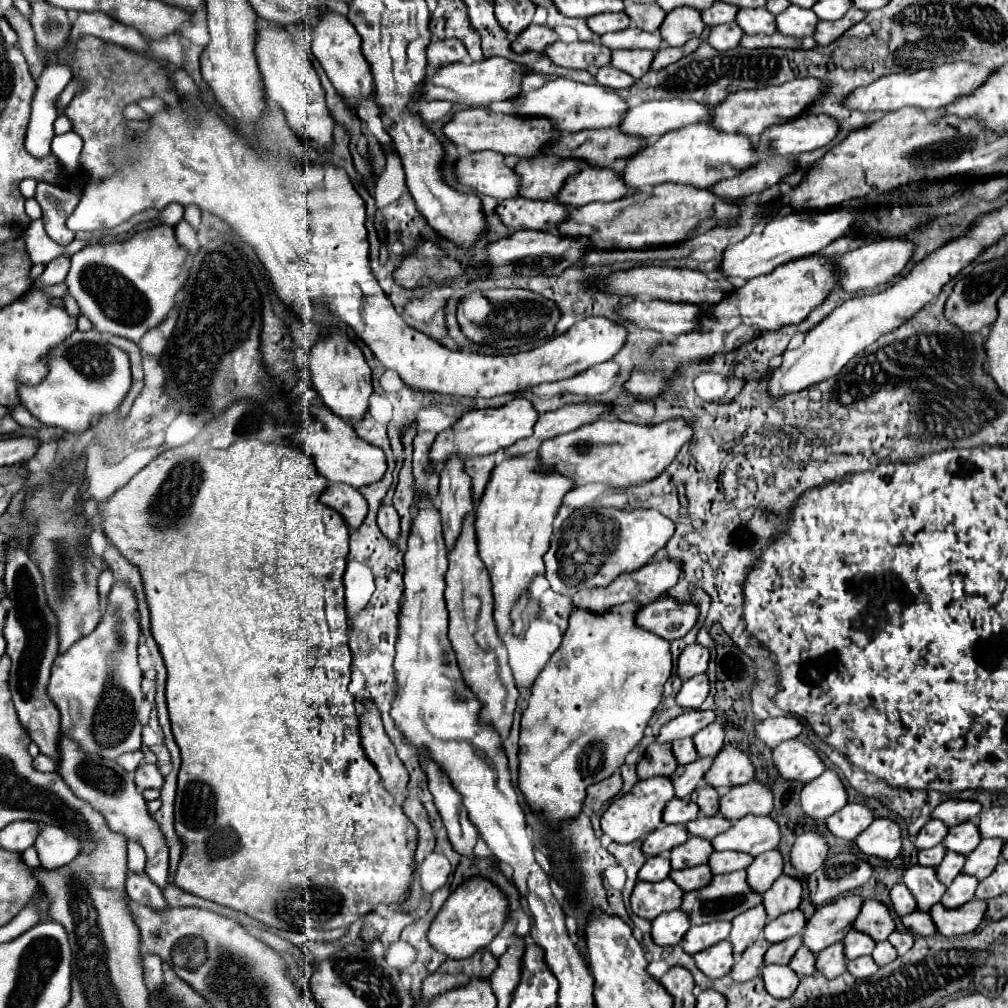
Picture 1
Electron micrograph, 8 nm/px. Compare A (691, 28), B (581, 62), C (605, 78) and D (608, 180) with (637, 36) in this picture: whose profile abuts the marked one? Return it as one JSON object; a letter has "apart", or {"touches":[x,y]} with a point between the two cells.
{"A":{"touches":[661,38]},"B":{"touches":[607,46]},"C":"apart","D":"apart"}

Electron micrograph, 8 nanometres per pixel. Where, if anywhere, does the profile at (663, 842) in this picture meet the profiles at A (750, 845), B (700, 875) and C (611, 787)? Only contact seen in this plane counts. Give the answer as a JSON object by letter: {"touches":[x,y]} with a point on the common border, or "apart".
{"A":"apart","B":"apart","C":"apart"}

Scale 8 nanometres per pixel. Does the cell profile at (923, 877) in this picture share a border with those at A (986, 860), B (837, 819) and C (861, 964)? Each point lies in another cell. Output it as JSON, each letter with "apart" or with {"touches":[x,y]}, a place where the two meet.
{"A":"apart","B":"apart","C":"apart"}

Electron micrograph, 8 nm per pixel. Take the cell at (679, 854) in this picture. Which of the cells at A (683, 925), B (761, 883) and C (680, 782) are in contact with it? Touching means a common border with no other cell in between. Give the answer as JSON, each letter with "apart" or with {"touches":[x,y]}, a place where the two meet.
{"A":"apart","B":"apart","C":"apart"}

